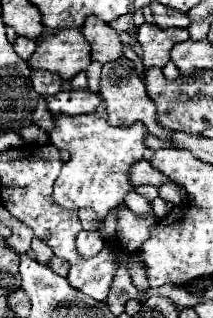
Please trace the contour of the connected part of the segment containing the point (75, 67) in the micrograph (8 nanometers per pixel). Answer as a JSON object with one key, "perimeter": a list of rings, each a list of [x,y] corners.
{"perimeter":[[[80,29],[48,31],[46,37],[40,37],[28,63],[32,69],[46,69],[60,75],[64,81],[72,81],[92,63],[90,43]]]}

